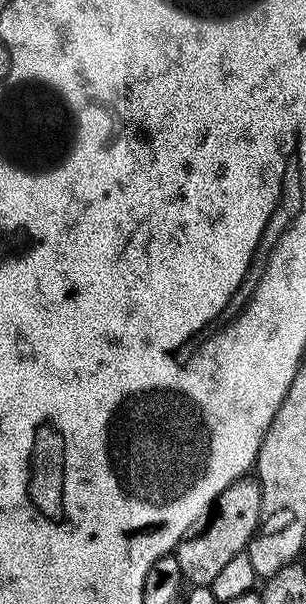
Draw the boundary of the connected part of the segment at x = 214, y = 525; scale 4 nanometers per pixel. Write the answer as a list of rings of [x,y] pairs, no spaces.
[[[247,475],[233,481],[215,501],[214,508],[205,522],[206,530],[199,537],[190,535],[179,541],[178,548],[172,554],[180,563],[183,582],[191,586],[210,586],[212,579],[216,579],[216,575],[235,555],[247,552],[250,540],[253,539],[261,521],[262,489],[257,480]]]

